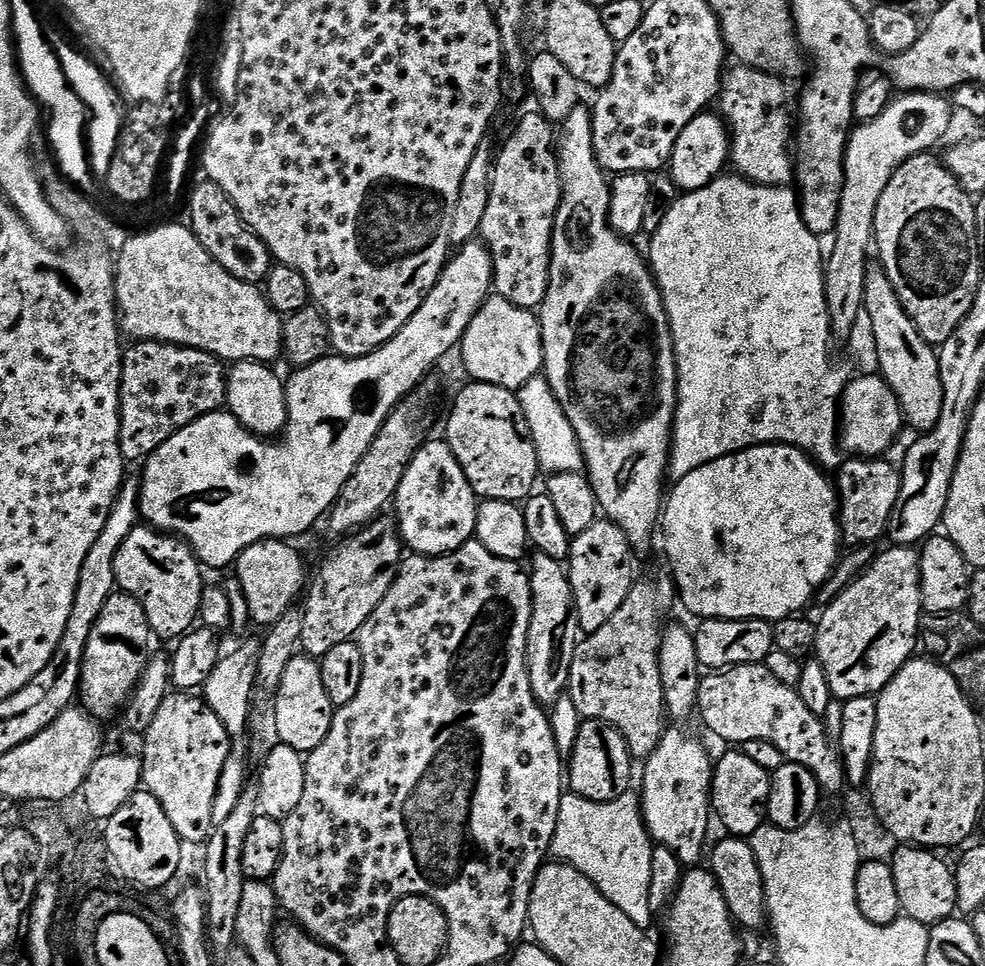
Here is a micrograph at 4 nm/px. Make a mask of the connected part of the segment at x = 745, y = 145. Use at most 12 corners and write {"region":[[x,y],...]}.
{"region":[[725,71],[731,167],[794,180],[794,96],[769,73]]}

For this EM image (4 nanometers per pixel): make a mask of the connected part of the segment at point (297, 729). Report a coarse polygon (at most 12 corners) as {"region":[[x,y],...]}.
{"region":[[297,654],[274,697],[276,737],[301,754],[330,734],[319,663]]}

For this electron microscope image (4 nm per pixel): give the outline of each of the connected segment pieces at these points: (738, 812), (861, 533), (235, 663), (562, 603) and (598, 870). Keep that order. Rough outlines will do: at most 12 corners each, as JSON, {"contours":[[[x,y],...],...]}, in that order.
{"contours":[[[743,750],[712,769],[712,811],[728,836],[766,823],[772,778]],[[848,458],[834,483],[845,545],[887,533],[902,472]],[[261,639],[217,660],[202,698],[232,738],[211,822],[228,820],[248,784],[243,739]],[[534,555],[530,690],[561,757],[582,718],[565,694],[582,639],[568,569]],[[640,797],[560,799],[551,855],[651,929]]]}

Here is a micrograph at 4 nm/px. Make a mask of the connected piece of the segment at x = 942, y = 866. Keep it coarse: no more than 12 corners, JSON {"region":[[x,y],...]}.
{"region":[[900,846],[890,863],[907,919],[933,926],[957,911],[956,873]]}

